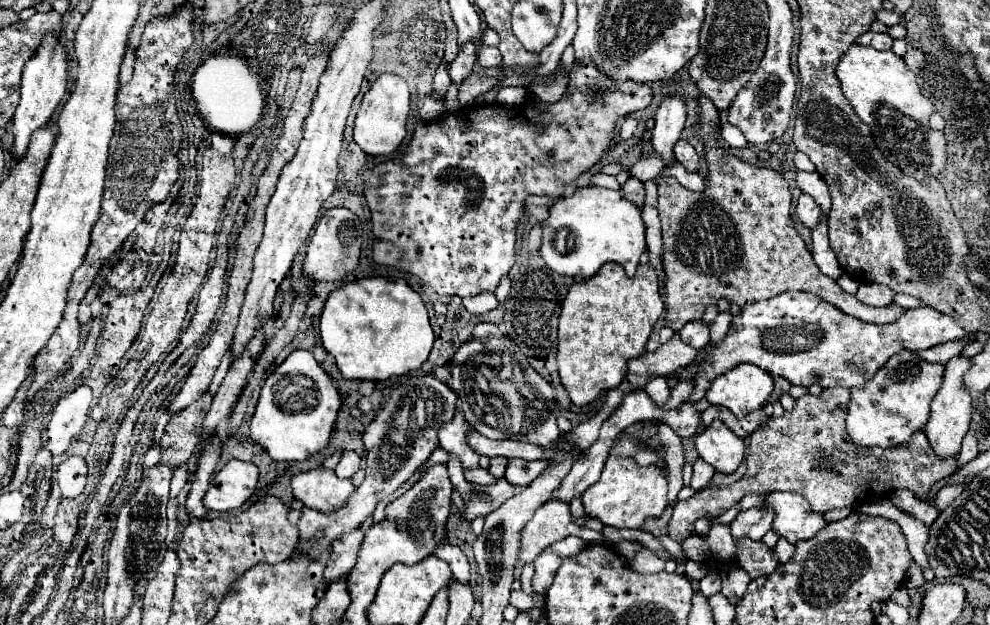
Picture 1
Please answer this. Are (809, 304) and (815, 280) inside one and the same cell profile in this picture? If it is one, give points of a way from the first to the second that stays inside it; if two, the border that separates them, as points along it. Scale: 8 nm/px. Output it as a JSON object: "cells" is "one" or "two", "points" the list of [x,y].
{"cells":"two","points":[[770,299],[785,291],[806,291],[816,295],[819,299],[825,300],[827,303],[833,304],[839,311],[844,311],[848,315]]}

